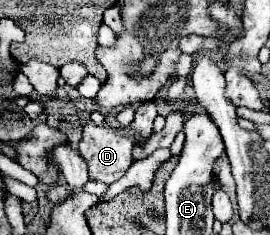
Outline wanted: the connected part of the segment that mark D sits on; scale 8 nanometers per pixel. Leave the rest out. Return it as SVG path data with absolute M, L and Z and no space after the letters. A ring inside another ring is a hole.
M93 122L83 126L79 154L87 162L89 180L101 180L105 184L117 182L133 164L131 150L133 142L115 134L111 126L97 126Z

